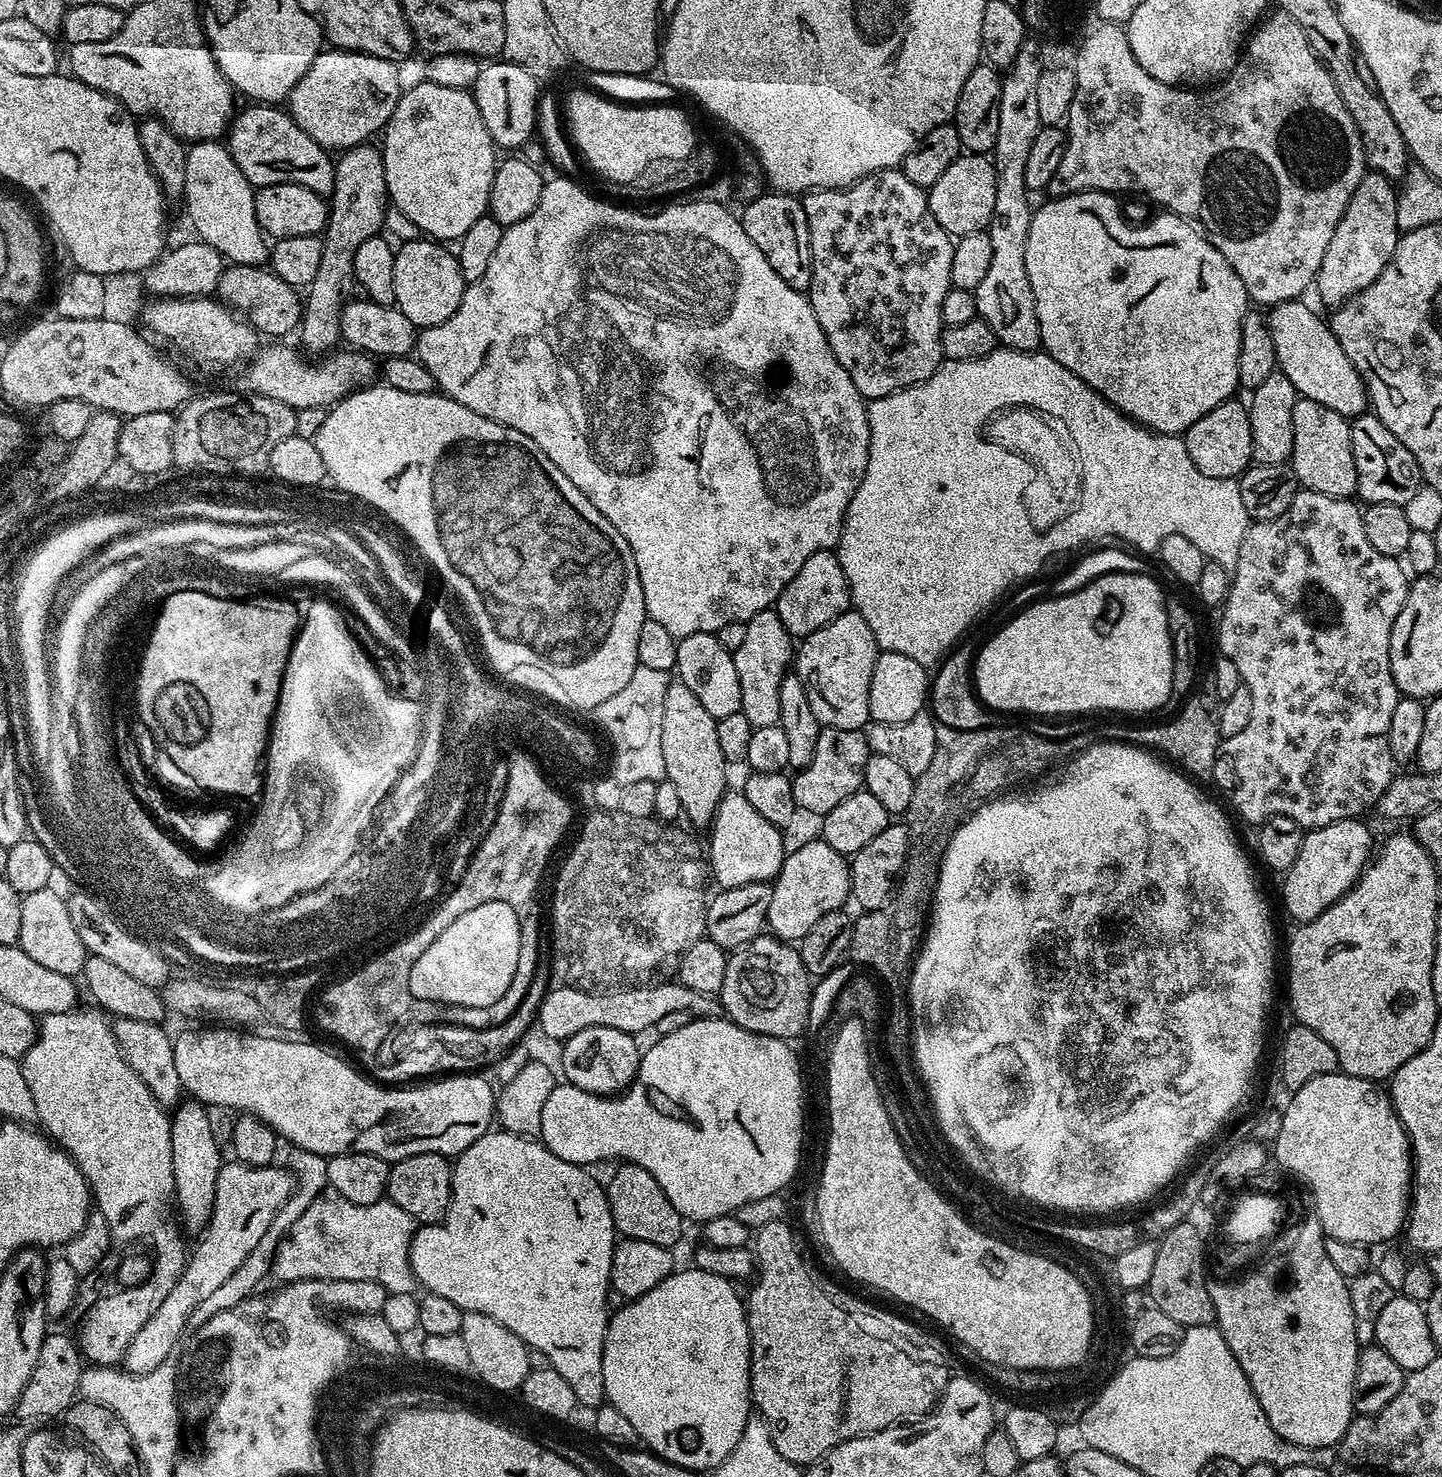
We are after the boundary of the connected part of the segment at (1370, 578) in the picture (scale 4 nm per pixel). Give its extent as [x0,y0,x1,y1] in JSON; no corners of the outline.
[1210,490,1410,830]

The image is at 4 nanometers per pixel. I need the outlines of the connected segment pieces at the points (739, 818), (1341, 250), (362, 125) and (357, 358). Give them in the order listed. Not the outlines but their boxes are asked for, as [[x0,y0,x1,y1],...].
[[706,791,786,888],[1314,171,1402,304],[286,47,402,150],[242,342,377,410]]

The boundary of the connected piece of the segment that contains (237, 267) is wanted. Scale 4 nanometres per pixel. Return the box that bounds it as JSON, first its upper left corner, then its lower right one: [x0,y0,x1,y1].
[215,263,305,338]

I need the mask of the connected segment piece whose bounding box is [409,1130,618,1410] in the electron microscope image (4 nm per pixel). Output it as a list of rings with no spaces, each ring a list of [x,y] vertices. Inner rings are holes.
[[[490,1130],[482,1134],[459,1156],[455,1157],[452,1166],[452,1204],[448,1207],[448,1215],[438,1224],[426,1224],[417,1227],[409,1251],[409,1262],[416,1276],[417,1285],[421,1289],[442,1294],[442,1298],[450,1298],[454,1306],[463,1312],[477,1312],[494,1318],[494,1322],[502,1322],[506,1330],[518,1334],[522,1343],[528,1345],[533,1353],[541,1352],[545,1356],[547,1367],[558,1370],[570,1390],[574,1390],[577,1405],[581,1409],[595,1410],[605,1403],[604,1379],[602,1378],[602,1354],[604,1353],[604,1339],[610,1319],[608,1294],[612,1279],[612,1259],[618,1243],[618,1233],[614,1226],[614,1218],[610,1214],[610,1202],[603,1183],[600,1184],[591,1176],[587,1167],[562,1162],[558,1154],[554,1154],[539,1139],[531,1136],[520,1136],[517,1132],[507,1130]]]

